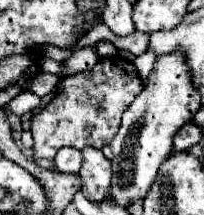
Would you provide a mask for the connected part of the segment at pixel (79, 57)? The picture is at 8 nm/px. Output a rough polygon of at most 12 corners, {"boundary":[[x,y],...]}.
{"boundary":[[93,46],[75,52],[65,62],[45,58],[41,68],[51,74],[75,74],[93,68]]}

